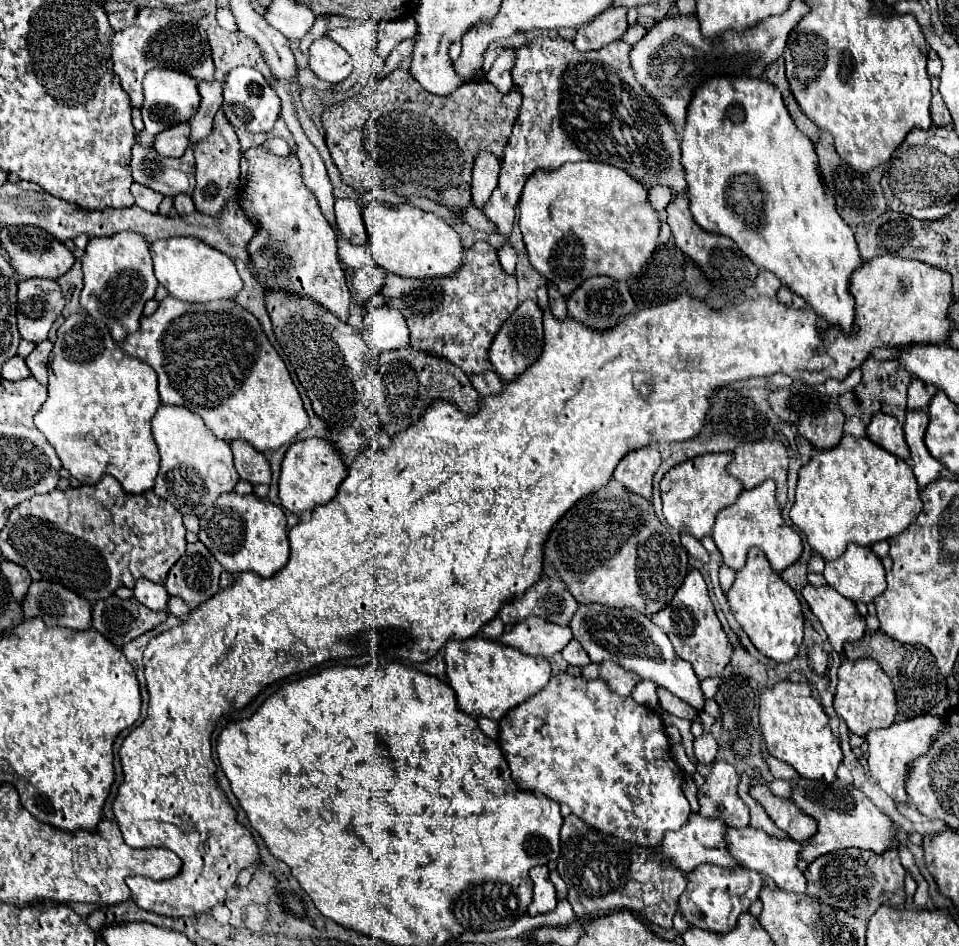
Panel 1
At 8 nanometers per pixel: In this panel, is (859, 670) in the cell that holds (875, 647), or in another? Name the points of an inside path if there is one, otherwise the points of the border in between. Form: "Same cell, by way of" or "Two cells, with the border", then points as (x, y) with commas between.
Two cells, with the border (844, 658), (853, 662), (863, 658), (876, 660), (881, 665), (883, 672), (889, 676), (893, 683), (898, 711)

